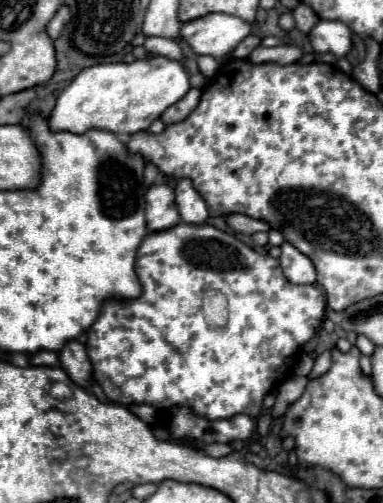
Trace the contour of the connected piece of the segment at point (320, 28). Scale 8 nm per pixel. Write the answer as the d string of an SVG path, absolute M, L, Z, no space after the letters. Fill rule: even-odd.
M320 21L310 31L310 43L314 53L332 53L342 59L352 49L352 31L340 21Z

